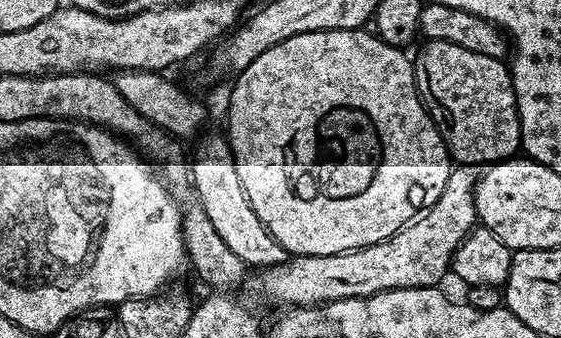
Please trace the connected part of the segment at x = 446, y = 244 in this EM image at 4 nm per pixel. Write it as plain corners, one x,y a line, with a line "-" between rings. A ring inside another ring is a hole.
455,167
446,174
443,190
437,200
414,221
403,225
389,239
381,243
373,243
364,249
350,249
348,253
325,255
324,257
296,257
283,262
282,265
272,265
262,270
258,275
259,285
263,293
271,301
276,301
279,307
294,307
296,305
324,305
326,301
337,299
357,299
377,295
390,289
429,289
440,284
443,276
448,276
451,260
457,247
472,229
476,228
475,215
475,182
477,173
471,167

